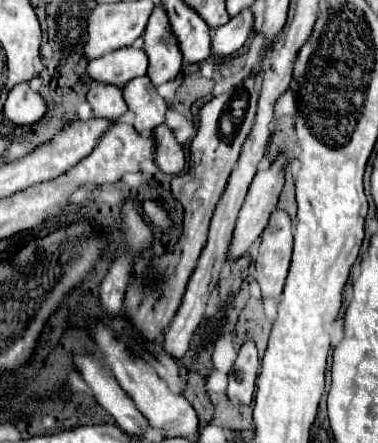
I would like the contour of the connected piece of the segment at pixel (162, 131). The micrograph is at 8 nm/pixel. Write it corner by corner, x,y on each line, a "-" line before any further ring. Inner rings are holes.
161,124
151,134
155,136
153,158
157,168
167,174
179,174
185,168
185,152
175,140
173,132
165,124

